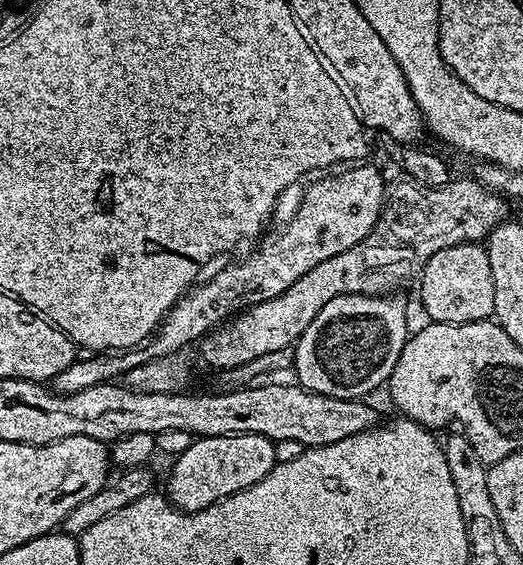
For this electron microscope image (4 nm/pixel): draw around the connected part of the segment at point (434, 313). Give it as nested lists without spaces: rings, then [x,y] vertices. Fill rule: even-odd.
[[[466,243],[435,251],[421,269],[420,281],[421,305],[430,322],[462,325],[493,317],[495,283],[491,279],[491,263],[484,244]]]

